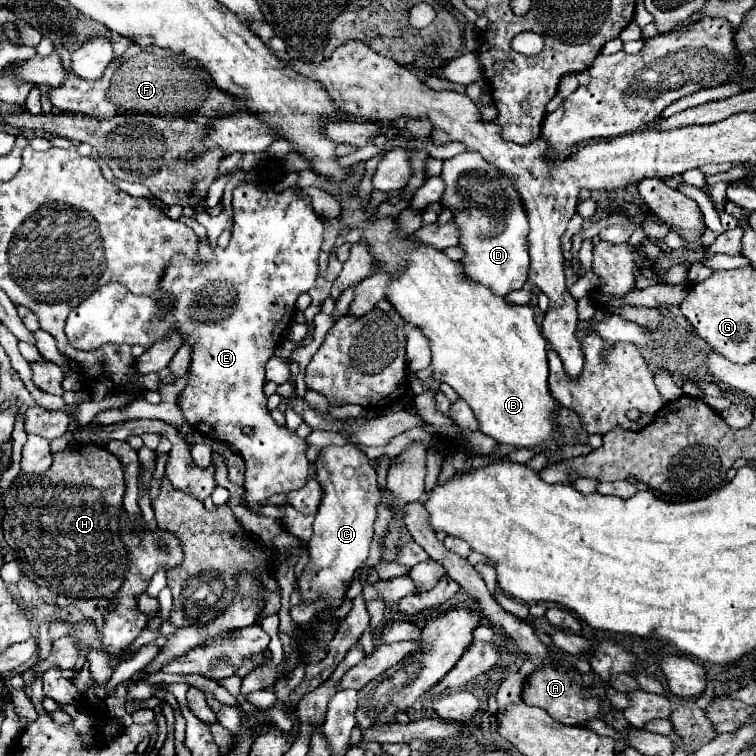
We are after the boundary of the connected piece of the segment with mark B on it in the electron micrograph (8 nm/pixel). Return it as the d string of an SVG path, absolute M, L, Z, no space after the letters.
M385 217L385 219L379 219L375 221L365 233L363 233L363 239L369 243L371 247L371 253L373 253L373 261L379 263L379 269L381 271L389 271L389 273L395 273L397 269L405 269L403 275L399 279L395 279L389 289L387 289L387 299L391 301L391 305L401 313L401 317L417 327L423 329L423 333L431 339L431 367L433 367L433 377L441 383L449 383L457 395L471 407L475 407L475 417L479 421L479 431L485 433L487 437L493 437L497 443L501 445L513 445L513 447L529 447L529 449L535 449L535 447L545 447L553 441L559 441L561 439L561 433L557 431L557 409L559 405L555 403L553 395L551 395L551 389L549 389L549 365L547 365L547 341L541 333L541 329L537 327L535 323L535 317L533 317L533 309L529 305L509 305L503 297L495 297L487 287L483 285L471 285L469 281L465 281L463 277L463 269L461 269L461 263L459 261L451 261L449 257L445 257L441 251L429 247L429 245L415 245L413 241L409 241L409 237L403 237L403 239L397 239L395 235L395 219L393 217Z

